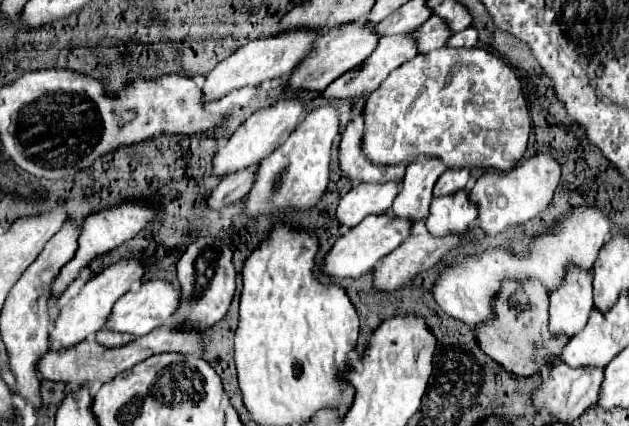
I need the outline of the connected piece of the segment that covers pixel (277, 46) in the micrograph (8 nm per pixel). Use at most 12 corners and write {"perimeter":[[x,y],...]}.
{"perimeter":[[318,33],[246,43],[206,75],[202,103],[292,73]]}

